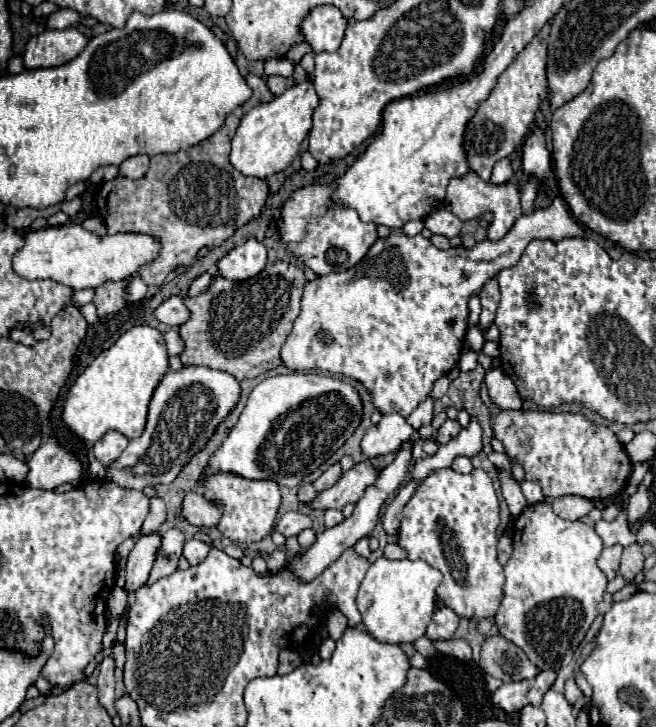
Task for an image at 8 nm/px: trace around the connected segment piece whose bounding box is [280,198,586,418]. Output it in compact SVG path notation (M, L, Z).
M554 198L554 202L544 210L536 210L530 216L520 216L502 240L484 240L478 242L472 250L466 250L464 246L438 250L422 234L412 238L406 234L390 234L388 238L378 238L370 252L350 270L330 272L306 282L300 314L294 320L292 332L280 352L282 364L286 364L286 368L292 372L318 368L322 372L342 374L358 380L372 396L376 410L382 414L398 412L406 418L424 398L430 396L434 382L460 360L460 350L468 328L468 298L474 292L480 292L490 276L502 268L514 266L528 242L560 242L564 238L586 236L582 226L568 212L562 198Z

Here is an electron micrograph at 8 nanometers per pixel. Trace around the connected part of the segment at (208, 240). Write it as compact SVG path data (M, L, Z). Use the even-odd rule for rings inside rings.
M230 114L224 126L202 144L178 154L152 156L144 178L128 180L118 176L102 184L98 208L108 234L150 232L162 240L160 258L136 274L146 284L160 286L170 270L190 266L202 246L220 246L240 226L260 214L268 186L260 178L242 176L228 162L234 128L238 128L238 118Z

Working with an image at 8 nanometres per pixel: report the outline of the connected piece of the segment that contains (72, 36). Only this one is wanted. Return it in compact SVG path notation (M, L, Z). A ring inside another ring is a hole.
M78 28L46 30L32 36L24 50L24 68L54 68L76 58L88 44Z

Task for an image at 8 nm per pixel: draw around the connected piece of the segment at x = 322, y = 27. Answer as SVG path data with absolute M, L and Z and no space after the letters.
M318 6L308 12L300 24L300 34L304 42L312 46L312 52L336 52L340 48L346 18L334 6Z

